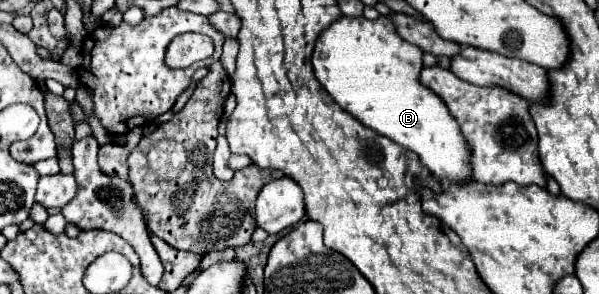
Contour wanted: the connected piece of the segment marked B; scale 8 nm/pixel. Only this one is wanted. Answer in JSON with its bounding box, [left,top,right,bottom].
[313,16,471,182]

